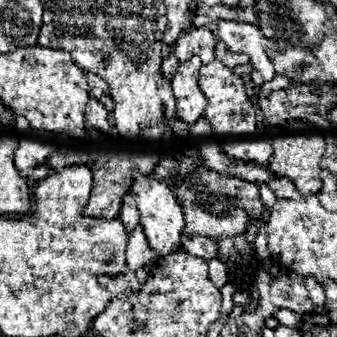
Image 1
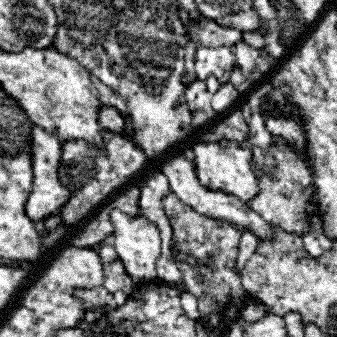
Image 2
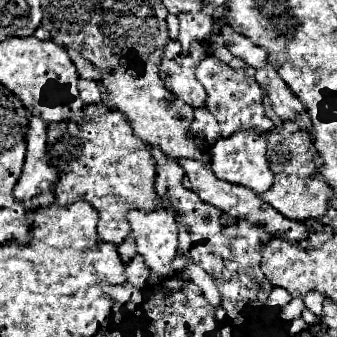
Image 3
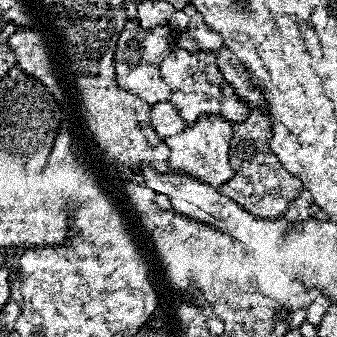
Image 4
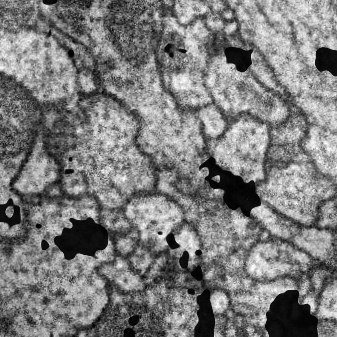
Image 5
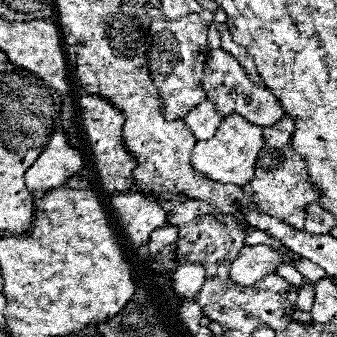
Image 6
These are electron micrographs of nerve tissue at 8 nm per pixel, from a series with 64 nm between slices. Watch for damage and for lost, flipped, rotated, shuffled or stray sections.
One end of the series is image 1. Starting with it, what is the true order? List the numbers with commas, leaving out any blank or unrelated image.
1, 2, 3, 4, 5, 6

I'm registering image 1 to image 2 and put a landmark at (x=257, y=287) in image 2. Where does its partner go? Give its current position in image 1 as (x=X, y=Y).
(x=278, y=246)

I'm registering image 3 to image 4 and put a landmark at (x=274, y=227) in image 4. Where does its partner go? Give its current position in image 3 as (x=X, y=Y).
(x=310, y=230)

